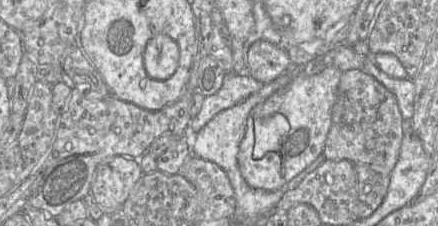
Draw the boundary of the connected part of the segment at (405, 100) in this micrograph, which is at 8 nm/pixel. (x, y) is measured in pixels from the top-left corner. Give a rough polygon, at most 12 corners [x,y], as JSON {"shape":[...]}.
{"shape":[[368,55],[364,72],[382,83],[397,99],[405,121],[414,115],[412,79],[384,73]]}

